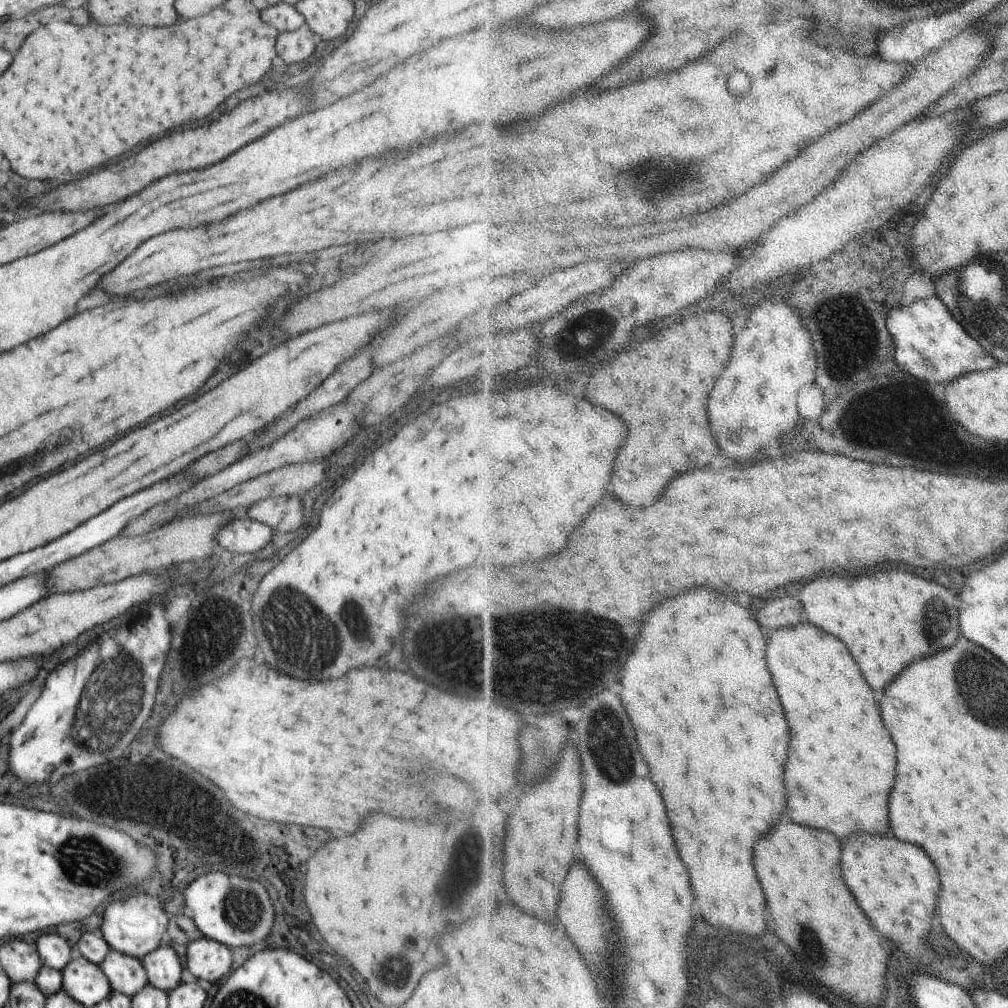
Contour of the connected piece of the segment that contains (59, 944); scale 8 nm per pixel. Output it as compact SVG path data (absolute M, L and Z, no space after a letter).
M55 933L42 934L36 948L42 964L60 972L66 969L76 954L70 942Z

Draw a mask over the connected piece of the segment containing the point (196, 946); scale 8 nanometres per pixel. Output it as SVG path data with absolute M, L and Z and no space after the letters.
M200 938L187 946L185 970L187 977L193 978L207 991L212 992L234 969L230 948L224 944Z

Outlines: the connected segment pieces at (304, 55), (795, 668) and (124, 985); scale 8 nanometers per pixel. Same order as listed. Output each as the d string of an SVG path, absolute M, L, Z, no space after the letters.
M306 24L297 30L282 32L276 44L280 58L284 58L286 64L296 64L296 62L304 62L318 56L318 52L312 54L317 46L314 35Z
M800 622L798 626L780 628L772 634L770 668L774 668L774 680L778 680L778 690L782 692L782 702L786 704L786 714L790 716L794 732L786 776L790 792L790 818L800 824L830 828L842 838L854 832L888 834L892 826L890 792L896 782L898 746L884 724L882 706L874 688L864 678L850 648L824 628L812 622Z
M111 950L99 966L113 993L132 998L149 984L142 960L134 956Z

